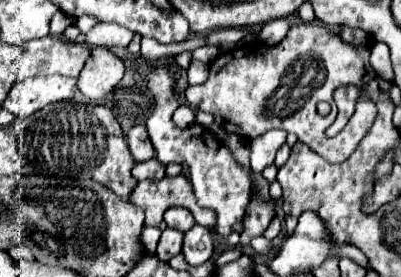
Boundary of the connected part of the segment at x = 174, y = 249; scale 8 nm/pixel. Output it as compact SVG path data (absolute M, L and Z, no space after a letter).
M166 227L166 229L162 231L160 241L158 241L156 257L158 257L160 261L170 261L174 255L178 255L180 249L182 249L182 237L184 237L184 235L182 235L180 231L174 231L174 229Z

